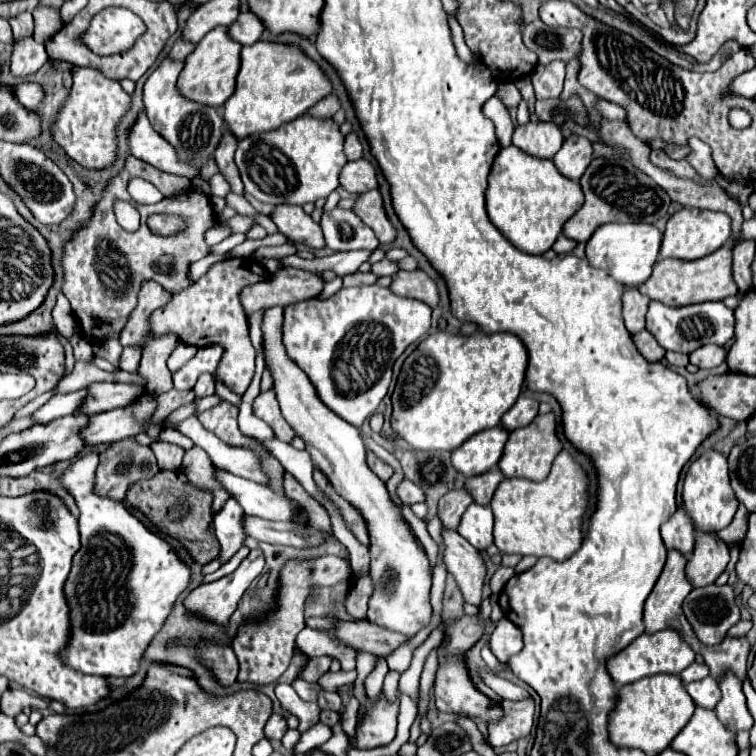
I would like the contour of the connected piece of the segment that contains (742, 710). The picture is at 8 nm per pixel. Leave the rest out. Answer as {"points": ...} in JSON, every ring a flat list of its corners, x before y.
{"points":[[727,672,719,682,721,701,715,707,719,721,733,731,751,729,755,721,747,709,745,695,743,695,742,682,731,672]]}

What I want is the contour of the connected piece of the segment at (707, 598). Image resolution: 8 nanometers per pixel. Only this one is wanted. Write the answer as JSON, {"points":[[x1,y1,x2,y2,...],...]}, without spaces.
{"points":[[715,583,693,589,683,601,683,613,703,645,719,645,741,617,733,587]]}

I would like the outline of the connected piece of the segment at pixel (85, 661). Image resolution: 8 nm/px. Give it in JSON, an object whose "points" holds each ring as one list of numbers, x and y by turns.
{"points":[[81,457,79,461,75,461,65,473,63,473,63,483,69,489,69,493,75,497,77,507,79,507,79,531,81,531,81,549,75,553,73,557,73,567,71,573,67,577,65,583,65,597,71,609,71,641,69,645,63,649,63,661,67,665,71,665,73,669,81,671,81,673,89,673,89,675,99,675,99,677,131,677,137,669,139,669,139,661,143,659,151,639,159,633,159,629,163,627,165,619,169,617,169,613,173,611,173,605,177,601,177,597,187,589,187,585,191,583,191,569,179,559,177,551,173,545,169,545,163,537,155,535,149,527,145,527,133,513,127,511,127,507,123,505,123,501,113,501,109,497,101,497,95,493,95,459,97,457]]}

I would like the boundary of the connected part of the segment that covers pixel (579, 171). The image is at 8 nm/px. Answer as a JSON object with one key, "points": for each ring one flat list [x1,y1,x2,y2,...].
{"points":[[569,135,565,139,563,147,553,157,553,163,561,175,565,175,573,181,579,181,581,175,585,173,587,165,591,163,591,159,593,159,593,143,585,137]]}

